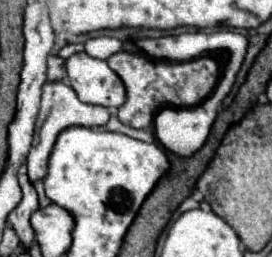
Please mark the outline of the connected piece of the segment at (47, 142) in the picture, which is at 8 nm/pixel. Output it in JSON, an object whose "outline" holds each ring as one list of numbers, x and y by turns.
{"outline":[[46,82,42,88,42,104,40,104,40,114,36,120,36,130,34,130,34,140,32,140,32,148,26,160,26,168,28,168,28,178,34,184,36,180,42,180,46,176,46,168,48,168,48,158,50,158,50,150,56,142,56,136,70,126,86,126,86,128,98,128,104,126,110,118,110,112,104,106,94,106,94,104,84,104,78,100,78,96,74,94,74,90,66,84,66,82]]}

